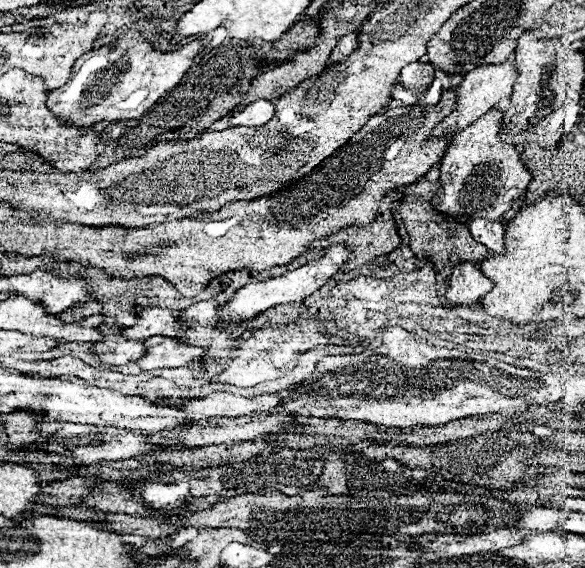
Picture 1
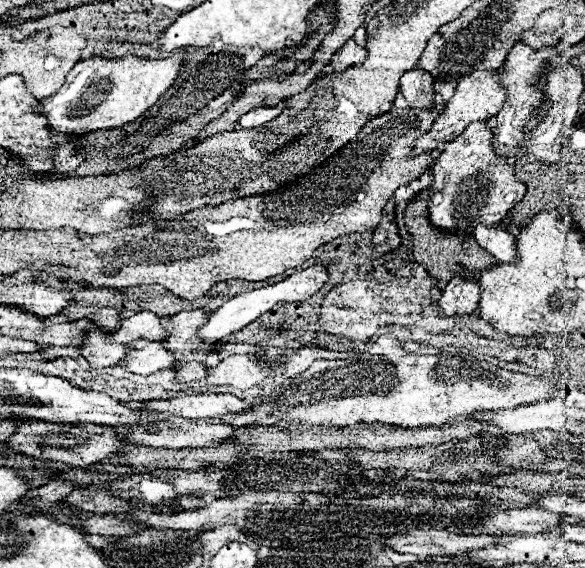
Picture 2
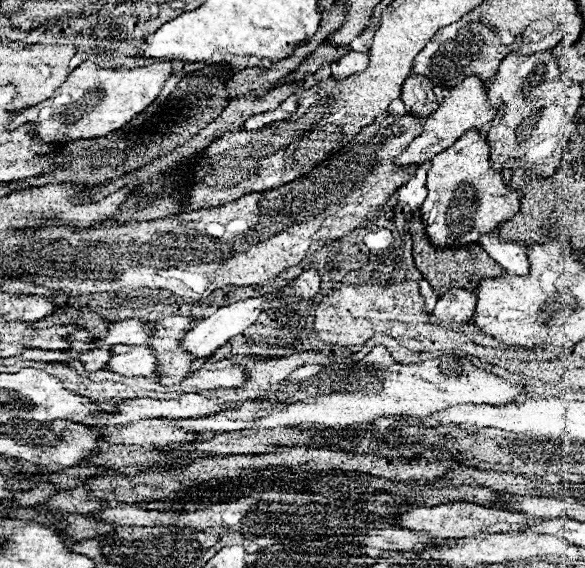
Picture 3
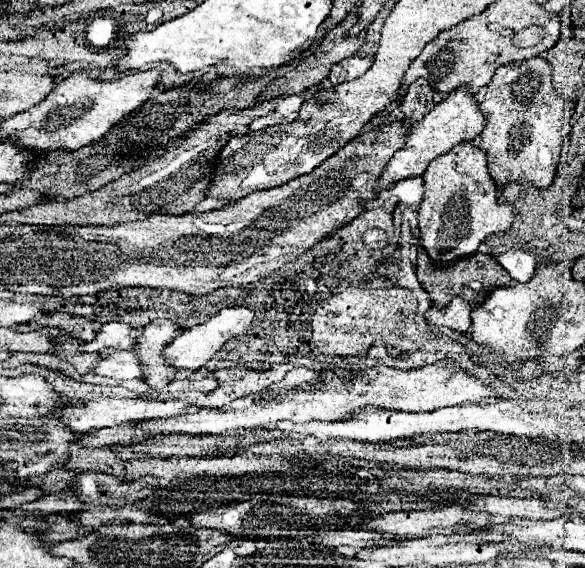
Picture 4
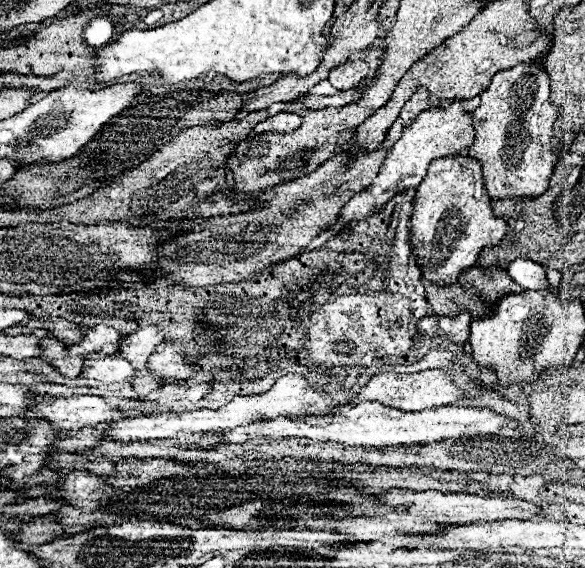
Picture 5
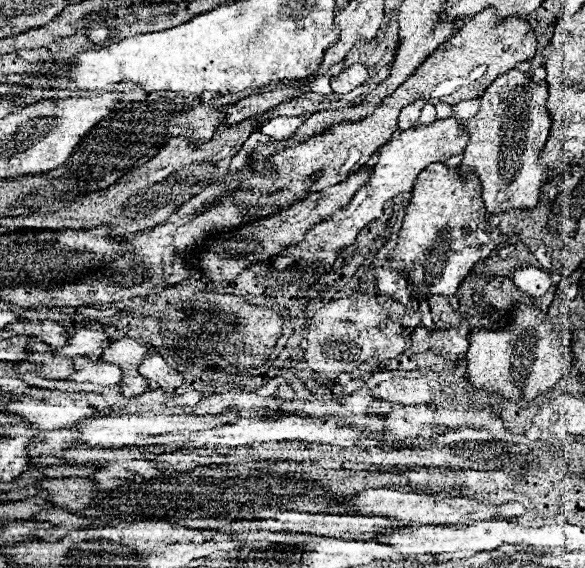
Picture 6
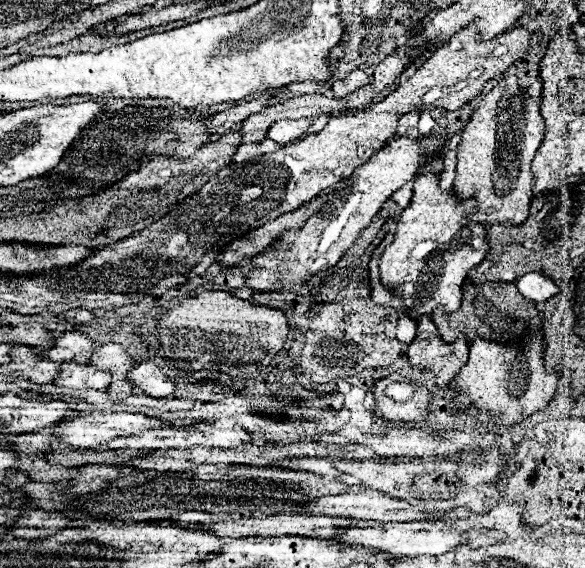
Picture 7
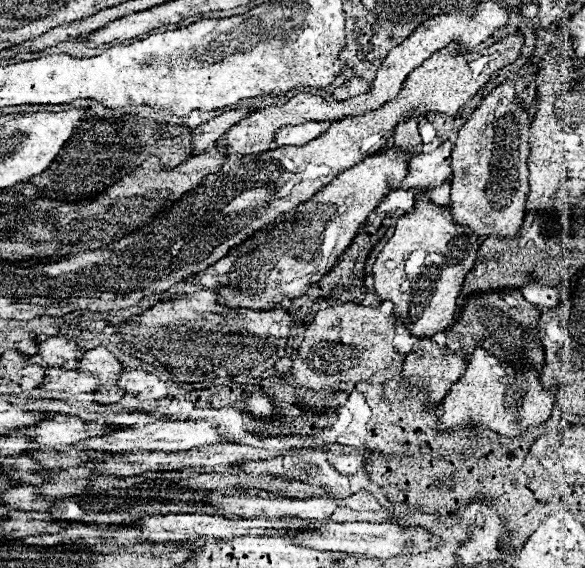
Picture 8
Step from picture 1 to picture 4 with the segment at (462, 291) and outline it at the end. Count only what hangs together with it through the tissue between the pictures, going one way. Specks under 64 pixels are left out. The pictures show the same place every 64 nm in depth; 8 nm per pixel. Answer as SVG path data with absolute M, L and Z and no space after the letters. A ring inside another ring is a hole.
M456 296L442 308L430 308L426 312L426 322L448 326L454 328L456 332L466 332L470 326L470 312L472 312L470 302Z

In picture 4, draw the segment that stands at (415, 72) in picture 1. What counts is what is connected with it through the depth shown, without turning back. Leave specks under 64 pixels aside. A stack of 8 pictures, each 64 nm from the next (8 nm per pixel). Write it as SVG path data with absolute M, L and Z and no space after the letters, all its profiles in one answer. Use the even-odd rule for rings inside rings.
M418 78L416 82L412 82L402 100L402 114L404 114L406 122L414 124L414 122L422 120L422 114L428 114L432 110L432 106L436 104L432 100L432 96L434 96L434 90L424 78Z

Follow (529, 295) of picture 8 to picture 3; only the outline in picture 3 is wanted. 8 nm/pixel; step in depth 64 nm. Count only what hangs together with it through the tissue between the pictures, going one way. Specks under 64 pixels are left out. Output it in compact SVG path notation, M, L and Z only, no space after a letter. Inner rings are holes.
M486 232L480 234L478 244L506 270L512 274L526 274L528 272L528 260L524 254L524 248L514 242L504 242L498 238L498 232Z

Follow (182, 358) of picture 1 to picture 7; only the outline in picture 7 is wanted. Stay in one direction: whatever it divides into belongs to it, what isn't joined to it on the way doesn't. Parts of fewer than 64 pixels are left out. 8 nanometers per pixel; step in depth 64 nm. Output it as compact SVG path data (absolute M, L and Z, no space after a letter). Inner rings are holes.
M68 362L62 366L62 374L54 380L58 386L66 388L96 388L106 390L112 384L112 374L106 370L98 370L90 364Z

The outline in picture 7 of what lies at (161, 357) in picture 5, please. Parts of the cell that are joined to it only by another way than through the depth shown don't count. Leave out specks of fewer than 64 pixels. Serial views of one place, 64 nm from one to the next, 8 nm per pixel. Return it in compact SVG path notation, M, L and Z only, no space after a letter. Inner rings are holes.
M146 360L135 366L128 372L128 380L134 382L148 396L170 396L176 388L176 384L154 360Z

